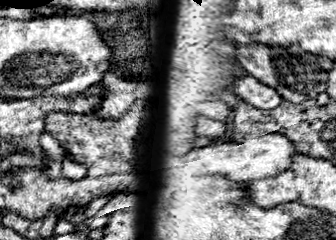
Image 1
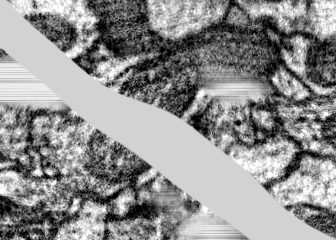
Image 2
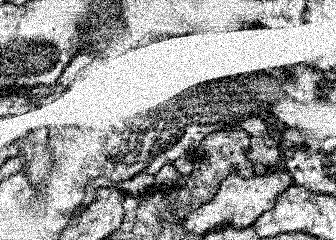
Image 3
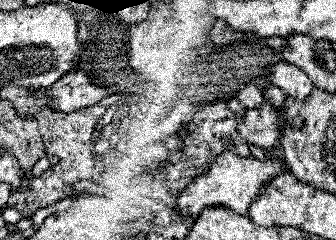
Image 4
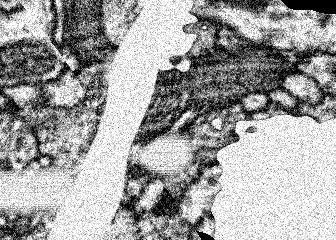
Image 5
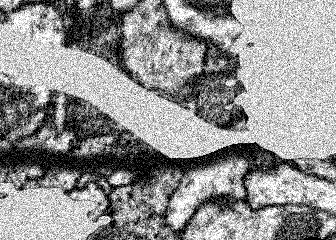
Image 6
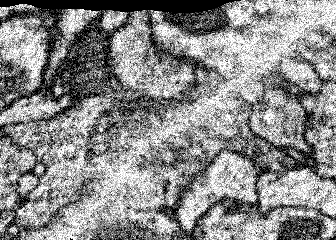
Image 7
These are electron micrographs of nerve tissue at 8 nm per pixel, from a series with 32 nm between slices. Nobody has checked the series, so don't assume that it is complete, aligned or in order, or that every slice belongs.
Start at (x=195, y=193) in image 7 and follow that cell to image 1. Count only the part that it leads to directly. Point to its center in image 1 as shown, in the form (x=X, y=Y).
(x=255, y=156)

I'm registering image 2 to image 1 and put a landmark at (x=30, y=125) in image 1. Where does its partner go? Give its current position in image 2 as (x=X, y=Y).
(x=18, y=131)

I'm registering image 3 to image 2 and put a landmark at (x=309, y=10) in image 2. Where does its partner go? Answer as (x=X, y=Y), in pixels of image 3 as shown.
(x=305, y=10)

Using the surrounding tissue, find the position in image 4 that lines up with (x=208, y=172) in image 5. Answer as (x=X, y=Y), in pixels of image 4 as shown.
(x=215, y=164)

